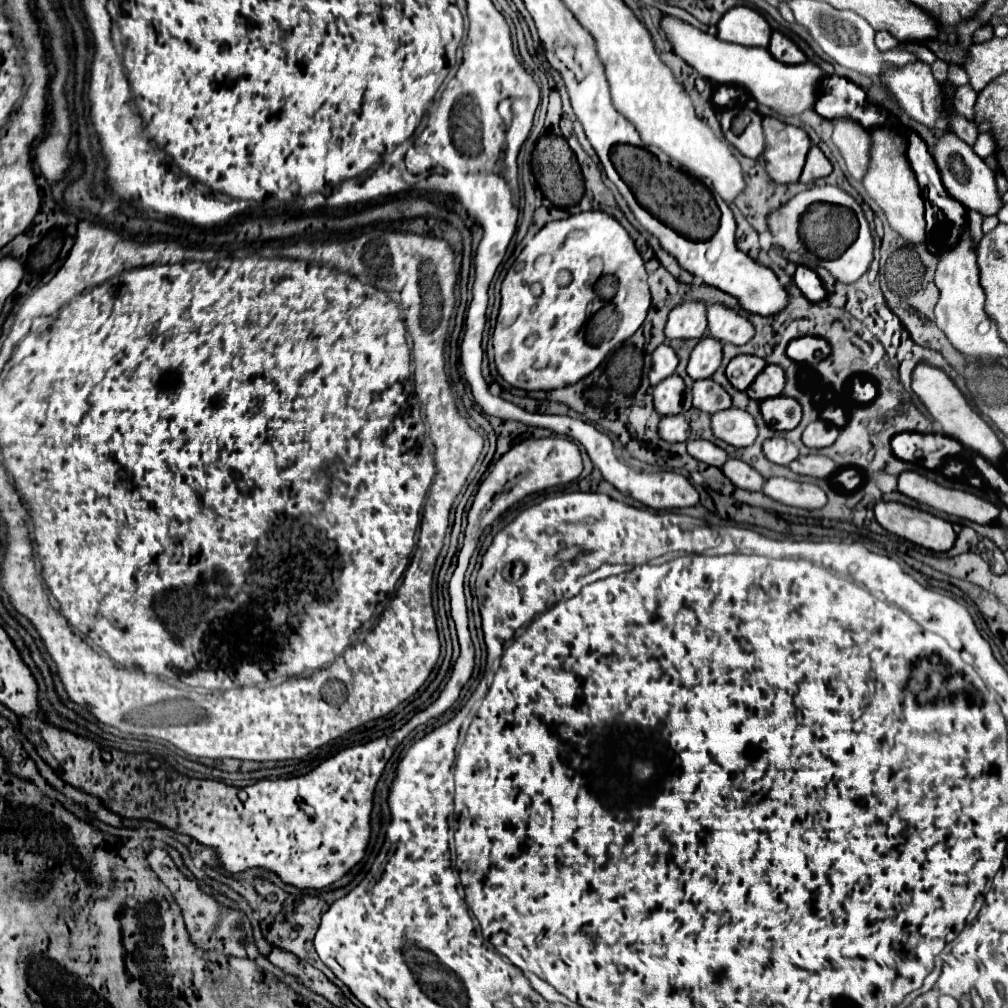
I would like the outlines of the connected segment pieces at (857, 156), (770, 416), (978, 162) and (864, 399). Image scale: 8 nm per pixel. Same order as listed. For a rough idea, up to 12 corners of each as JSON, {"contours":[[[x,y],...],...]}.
{"contours":[[[836,120],[832,142],[848,172],[862,182],[870,164],[870,134]],[[788,396],[760,402],[766,424],[792,430],[802,418],[800,404]],[[946,130],[934,150],[948,194],[984,216],[1002,206],[994,172]],[[856,378],[852,396],[868,404],[876,397],[876,385]]]}

